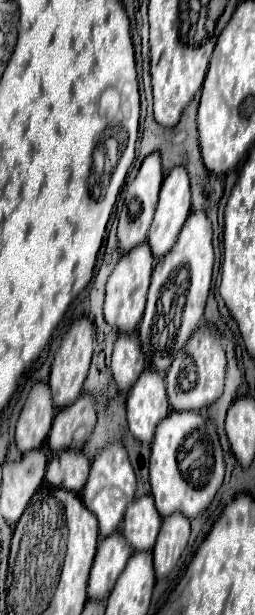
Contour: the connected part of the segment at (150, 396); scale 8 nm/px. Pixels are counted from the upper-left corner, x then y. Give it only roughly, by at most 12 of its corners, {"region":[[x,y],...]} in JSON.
{"region":[[146,369],[128,393],[130,433],[152,443],[170,411],[164,375]]}

